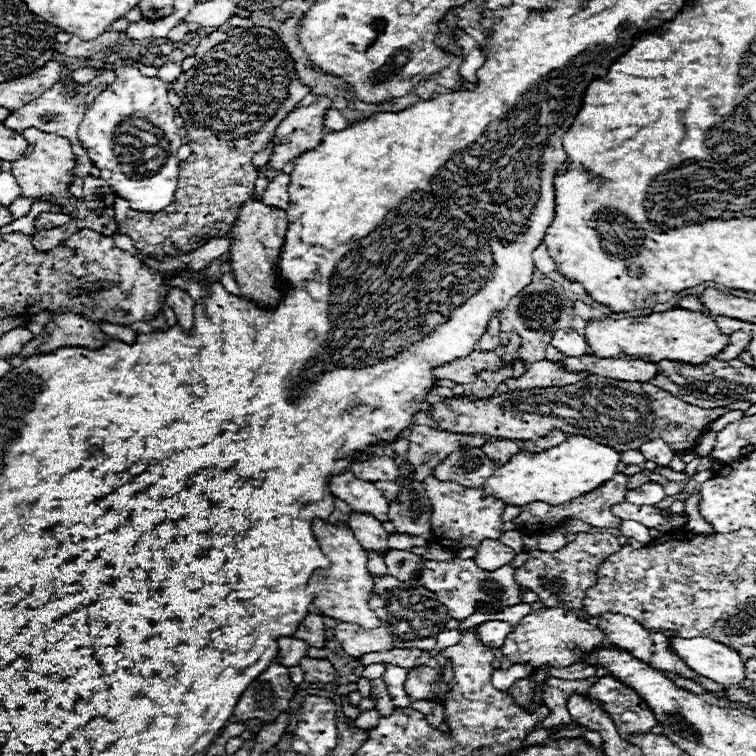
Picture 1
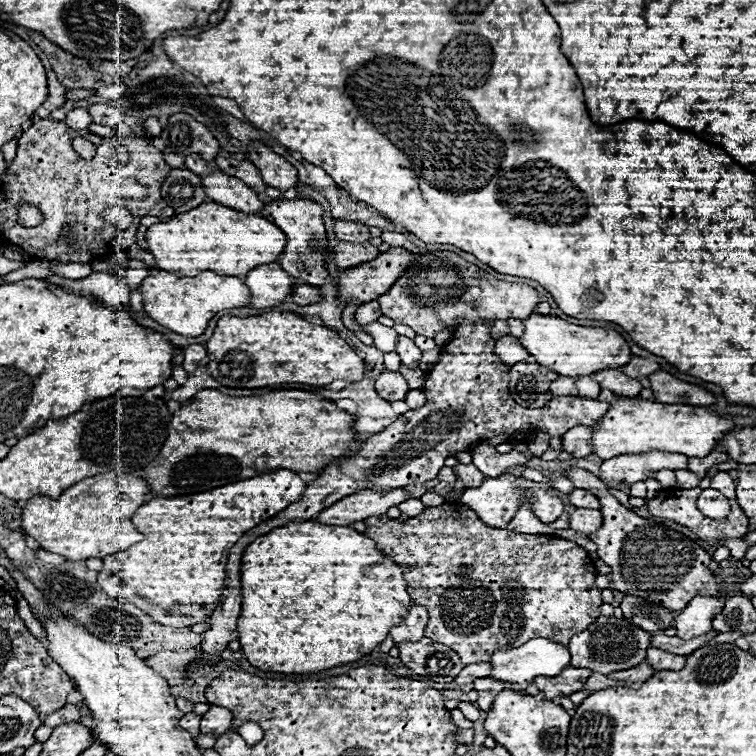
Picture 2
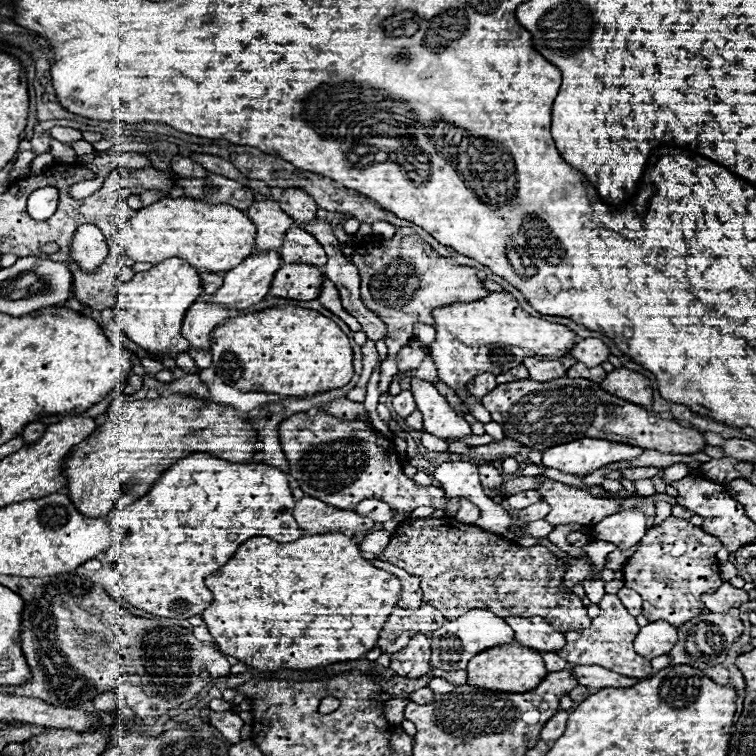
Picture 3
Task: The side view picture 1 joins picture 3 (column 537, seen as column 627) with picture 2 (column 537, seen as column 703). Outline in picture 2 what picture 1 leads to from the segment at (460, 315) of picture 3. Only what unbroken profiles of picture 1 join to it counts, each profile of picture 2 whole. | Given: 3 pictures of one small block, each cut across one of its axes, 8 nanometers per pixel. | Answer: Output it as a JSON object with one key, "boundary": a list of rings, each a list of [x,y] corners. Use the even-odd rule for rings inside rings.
{"boundary":[[[530,314],[524,320],[524,334],[520,336],[520,344],[528,348],[530,356],[534,356],[538,364],[570,378],[590,376],[602,368],[620,368],[632,358],[626,340],[616,330],[574,326],[556,316],[544,314]]]}

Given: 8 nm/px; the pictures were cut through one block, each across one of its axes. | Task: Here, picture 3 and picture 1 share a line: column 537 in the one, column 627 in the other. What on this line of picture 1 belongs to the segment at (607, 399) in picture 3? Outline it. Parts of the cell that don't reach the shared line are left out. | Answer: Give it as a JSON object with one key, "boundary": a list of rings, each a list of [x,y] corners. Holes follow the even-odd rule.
{"boundary":[[[588,376],[570,386],[550,386],[534,390],[514,390],[492,396],[490,400],[470,400],[470,396],[446,398],[438,404],[428,404],[428,416],[448,432],[482,434],[488,438],[530,440],[546,436],[554,428],[570,434],[582,434],[598,444],[612,446],[614,450],[638,450],[646,440],[662,438],[674,452],[694,450],[698,436],[728,410],[746,410],[750,402],[738,406],[724,406],[704,410],[682,402],[670,392],[642,382],[624,382],[604,376]]]}

